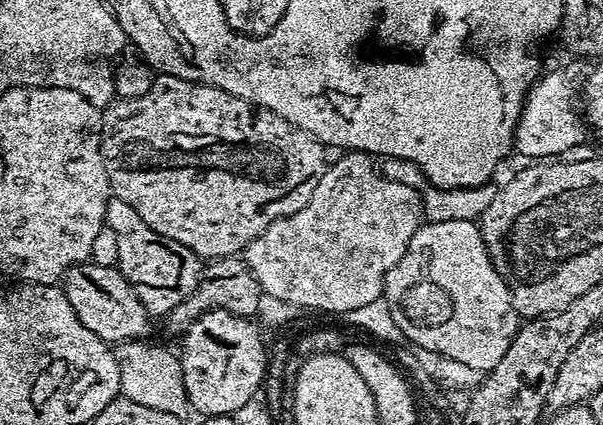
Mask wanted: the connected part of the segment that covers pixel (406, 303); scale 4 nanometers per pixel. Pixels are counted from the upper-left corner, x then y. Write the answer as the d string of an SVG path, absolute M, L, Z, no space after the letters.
M472 220L422 223L415 230L403 258L387 270L383 299L391 310L394 329L400 335L402 332L410 340L410 345L455 358L455 362L463 362L482 374L499 366L499 358L507 354L507 346L511 346L519 327L519 317L509 299L505 277L495 270L480 227Z

